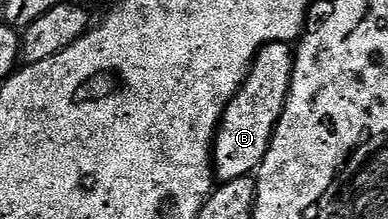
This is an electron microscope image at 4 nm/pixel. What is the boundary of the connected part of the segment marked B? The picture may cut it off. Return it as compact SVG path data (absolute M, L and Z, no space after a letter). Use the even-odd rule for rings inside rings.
M264 44L253 59L249 77L235 98L231 98L217 125L217 138L213 141L213 166L218 181L234 180L256 173L257 167L263 162L275 126L283 114L293 77L294 55L294 49L289 44Z

